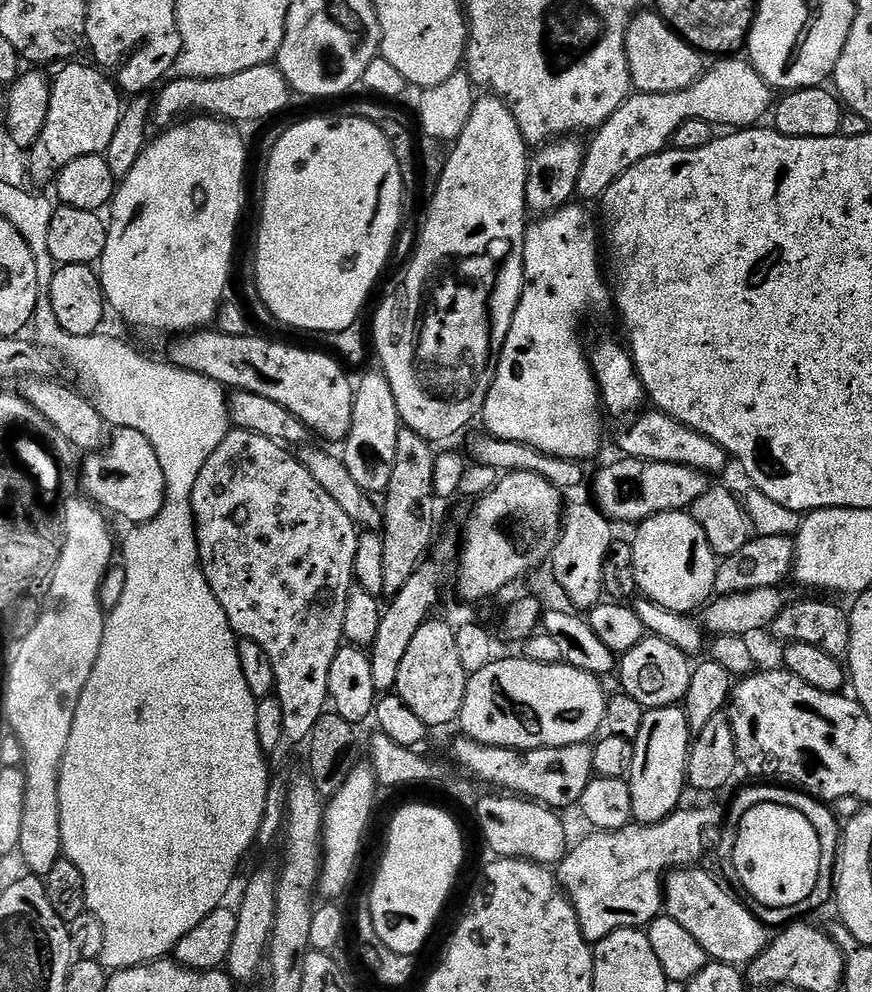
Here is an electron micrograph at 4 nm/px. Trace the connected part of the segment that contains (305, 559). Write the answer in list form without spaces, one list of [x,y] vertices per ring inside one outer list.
[[[233,427],[222,438],[222,446],[210,454],[206,466],[202,466],[202,474],[198,474],[198,482],[194,482],[194,494],[192,495],[192,513],[196,519],[196,541],[200,551],[200,569],[204,572],[206,582],[210,582],[210,590],[214,590],[214,598],[226,610],[226,618],[230,618],[230,626],[236,631],[237,637],[258,642],[262,650],[266,650],[266,658],[270,658],[270,666],[274,666],[274,678],[276,679],[276,699],[282,702],[282,742],[279,755],[288,756],[296,747],[307,745],[308,737],[312,735],[318,718],[322,718],[329,707],[328,683],[330,682],[330,666],[334,662],[334,654],[345,643],[342,622],[346,619],[346,602],[350,590],[354,586],[354,558],[358,554],[358,542],[361,533],[357,524],[352,521],[350,514],[326,494],[326,490],[314,480],[310,470],[300,463],[295,455],[292,456],[285,445],[277,440],[262,438],[262,434],[254,434],[245,428]]]

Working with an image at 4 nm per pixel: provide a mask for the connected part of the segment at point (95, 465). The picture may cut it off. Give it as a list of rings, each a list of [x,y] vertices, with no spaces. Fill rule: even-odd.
[[[117,428],[112,435],[105,449],[85,455],[83,493],[105,511],[122,516],[129,524],[145,524],[164,509],[165,474],[153,446],[138,430]]]

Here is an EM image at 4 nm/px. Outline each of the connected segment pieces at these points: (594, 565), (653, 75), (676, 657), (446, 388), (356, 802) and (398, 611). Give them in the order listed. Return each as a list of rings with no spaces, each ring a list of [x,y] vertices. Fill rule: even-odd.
[[[595,503],[571,504],[564,509],[564,518],[560,522],[560,536],[552,547],[550,565],[552,564],[552,576],[556,579],[558,587],[564,591],[564,596],[569,600],[571,607],[576,610],[590,610],[594,605],[605,599],[604,583],[602,582],[602,566],[606,562],[606,550],[610,550],[614,539],[613,521],[609,520]]]
[[[644,10],[632,17],[626,34],[626,58],[633,89],[640,94],[681,92],[702,75],[701,53],[673,32],[655,10]]]
[[[645,635],[644,640],[638,642],[638,646],[634,646],[629,652],[619,657],[619,687],[645,710],[679,705],[684,695],[690,690],[694,664],[693,661],[688,660],[691,660],[689,653],[678,650],[678,646],[670,646],[670,642],[657,636]]]
[[[484,94],[477,97],[472,107],[470,120],[465,129],[453,145],[453,152],[449,154],[444,164],[444,173],[440,176],[440,185],[432,196],[432,205],[428,208],[428,217],[424,220],[424,229],[420,232],[420,241],[416,244],[416,253],[408,264],[408,269],[397,278],[388,292],[388,297],[380,304],[376,312],[376,321],[372,324],[370,340],[376,343],[376,356],[380,359],[379,367],[385,378],[390,382],[390,390],[394,390],[394,402],[398,402],[398,414],[401,425],[414,431],[429,442],[436,440],[452,440],[472,419],[481,415],[484,399],[494,382],[494,374],[498,370],[500,355],[506,342],[506,334],[510,334],[510,322],[514,322],[516,307],[520,296],[524,292],[524,215],[529,215],[526,198],[526,184],[530,161],[530,152],[527,152],[527,140],[521,133],[512,111],[499,96]]]
[[[353,767],[352,773],[346,778],[342,790],[327,801],[324,809],[324,858],[320,866],[320,882],[318,892],[324,898],[340,898],[348,888],[348,883],[356,876],[356,867],[360,864],[360,851],[364,848],[364,835],[368,832],[368,823],[372,820],[372,807],[376,804],[376,788],[378,781],[371,767]]]
[[[425,559],[417,571],[410,575],[402,590],[387,601],[386,607],[380,613],[378,622],[378,638],[370,645],[372,658],[371,670],[374,673],[374,686],[377,693],[388,694],[393,691],[398,682],[398,666],[402,666],[402,657],[410,646],[414,634],[433,615],[432,612],[440,604],[440,595],[448,584],[448,568],[440,560]]]

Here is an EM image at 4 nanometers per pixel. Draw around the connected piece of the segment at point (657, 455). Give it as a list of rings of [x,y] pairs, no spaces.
[[[644,410],[639,413],[620,432],[620,448],[625,457],[630,460],[645,460],[651,464],[688,464],[699,468],[705,474],[720,472],[730,464],[728,451],[718,442],[706,438],[706,434],[698,434],[690,426],[670,418],[659,410]]]

